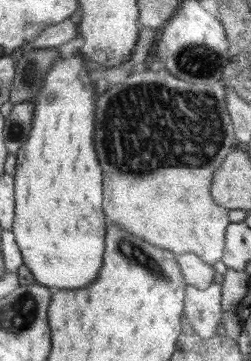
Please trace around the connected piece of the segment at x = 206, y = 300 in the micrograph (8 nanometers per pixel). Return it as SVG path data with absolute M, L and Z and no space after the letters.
M212 284L207 286L206 290L187 286L185 291L183 318L188 319L188 324L192 326L192 329L200 338L211 341L211 338L217 333L218 325L223 321L224 308L220 301L222 298L222 285Z

